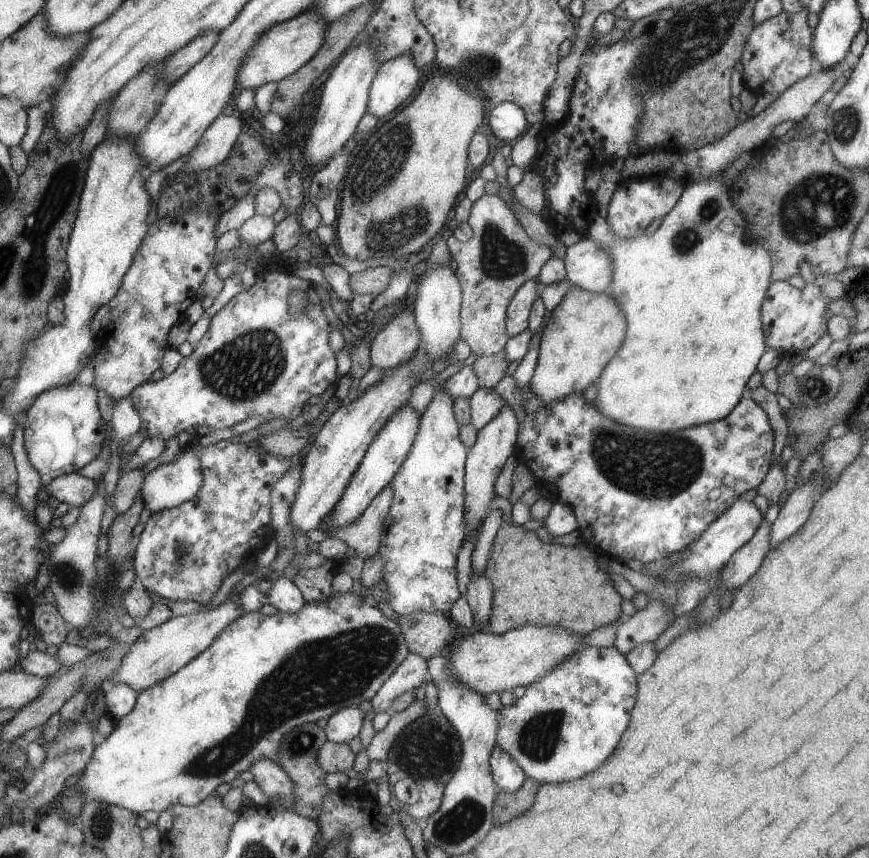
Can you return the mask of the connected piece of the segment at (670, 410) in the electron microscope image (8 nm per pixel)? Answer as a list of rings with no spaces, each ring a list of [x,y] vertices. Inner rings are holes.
[[[721,173],[711,179],[702,179],[691,183],[687,187],[687,194],[682,195],[672,210],[663,218],[655,232],[651,234],[640,233],[635,237],[619,238],[611,231],[610,224],[606,219],[595,216],[591,226],[588,228],[588,237],[598,243],[598,246],[606,251],[606,254],[613,259],[613,277],[605,294],[609,295],[621,308],[625,316],[626,330],[622,345],[614,357],[598,377],[595,384],[597,396],[593,406],[610,419],[612,422],[619,422],[621,426],[633,428],[633,430],[647,430],[655,434],[663,432],[673,433],[680,429],[700,426],[711,423],[724,417],[734,410],[746,392],[746,383],[750,376],[756,372],[756,367],[761,355],[766,349],[765,329],[762,326],[761,311],[762,303],[765,301],[766,290],[771,284],[771,255],[763,243],[753,243],[745,238],[746,224],[742,220],[741,212],[733,206],[731,200],[731,188],[721,182]]]

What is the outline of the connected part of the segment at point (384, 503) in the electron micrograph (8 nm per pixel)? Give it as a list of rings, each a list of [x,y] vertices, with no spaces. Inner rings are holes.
[[[388,485],[367,506],[352,524],[331,531],[330,537],[345,543],[352,555],[369,559],[379,547],[381,526],[391,505],[391,490]]]

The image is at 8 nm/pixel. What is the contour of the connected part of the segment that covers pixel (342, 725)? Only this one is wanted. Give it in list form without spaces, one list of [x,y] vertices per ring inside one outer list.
[[[344,707],[327,718],[324,734],[333,743],[349,743],[355,739],[362,725],[365,707]]]

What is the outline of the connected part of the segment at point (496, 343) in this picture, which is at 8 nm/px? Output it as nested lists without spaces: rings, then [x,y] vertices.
[[[483,194],[472,203],[469,219],[466,221],[472,229],[470,240],[459,243],[453,237],[447,239],[446,246],[450,258],[455,261],[454,276],[460,285],[460,340],[471,349],[471,353],[493,355],[505,348],[509,341],[506,334],[506,310],[517,290],[526,282],[535,279],[543,262],[549,258],[550,248],[532,240],[518,224],[506,202],[496,196]]]

